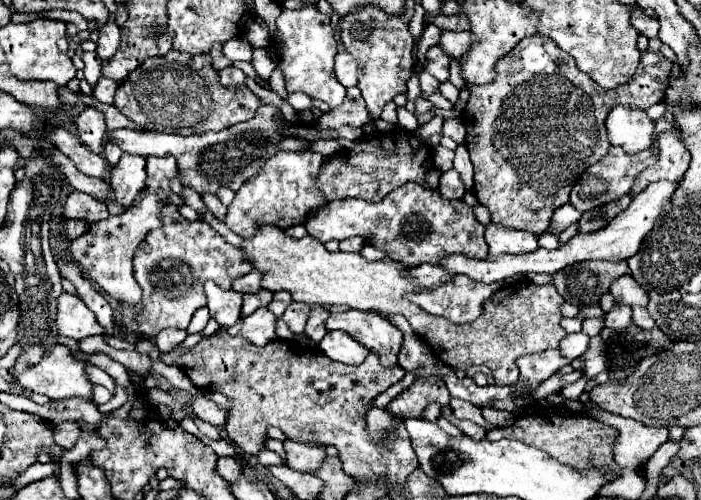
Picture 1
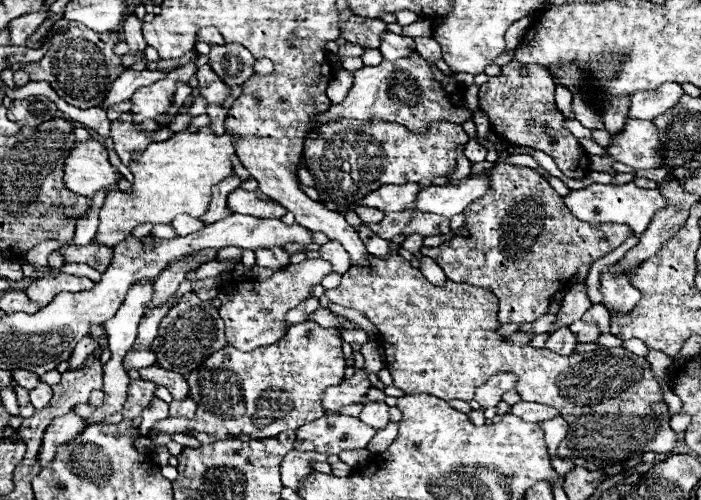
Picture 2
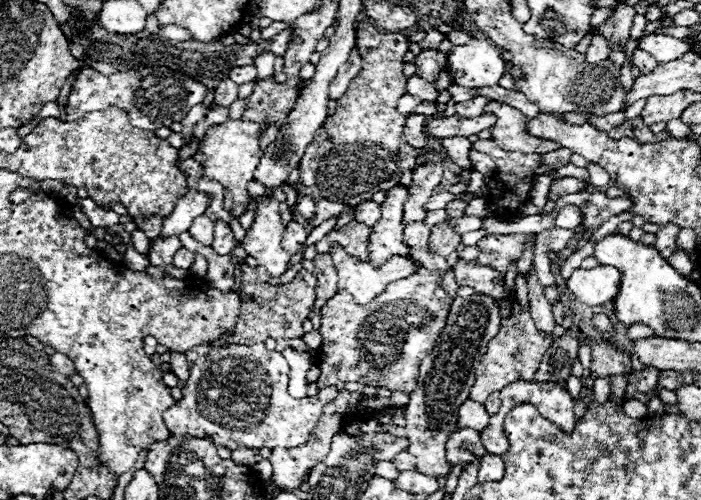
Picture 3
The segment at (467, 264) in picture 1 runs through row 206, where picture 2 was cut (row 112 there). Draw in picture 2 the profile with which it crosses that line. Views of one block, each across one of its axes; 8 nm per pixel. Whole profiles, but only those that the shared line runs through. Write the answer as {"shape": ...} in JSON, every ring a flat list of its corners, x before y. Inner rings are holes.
{"shape":[[668,82,664,86,660,86,658,90,652,92,644,92,638,90,636,94,632,94,630,98,630,112,628,118,638,118,638,120,654,120,656,116,664,114,666,110,670,110,678,98,682,96,682,88,676,82]]}

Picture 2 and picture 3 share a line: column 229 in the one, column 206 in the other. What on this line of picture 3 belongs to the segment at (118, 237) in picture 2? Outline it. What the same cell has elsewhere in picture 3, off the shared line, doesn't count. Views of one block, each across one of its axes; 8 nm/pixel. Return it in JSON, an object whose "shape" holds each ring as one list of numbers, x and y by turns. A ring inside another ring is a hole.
{"shape":[[228,120,218,126,206,130,204,140,200,142,200,152,206,156,202,162,202,172,206,178,220,182,232,196,232,216,240,218,246,212,246,204,250,200,248,182,254,178,254,170,262,158,260,150,260,136,258,130,264,130,264,124,250,122,250,120]]}

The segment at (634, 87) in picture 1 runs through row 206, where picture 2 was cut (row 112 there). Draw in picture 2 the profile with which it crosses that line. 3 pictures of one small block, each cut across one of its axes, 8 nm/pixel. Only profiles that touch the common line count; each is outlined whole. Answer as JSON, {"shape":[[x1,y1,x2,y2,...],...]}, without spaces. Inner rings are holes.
{"shape":[[510,62,502,66,498,76,492,76,486,84,480,86,480,108,488,114,492,130,502,140,508,140,516,146,542,150,554,158,564,176,582,178,590,172,590,158,578,140,562,126,564,116,556,110,554,88,556,86,544,66,524,66,520,62]]}

